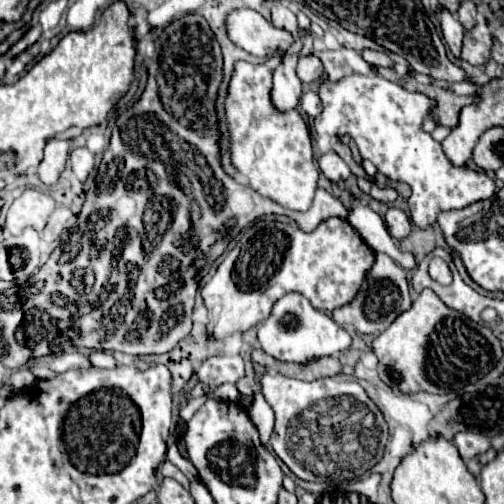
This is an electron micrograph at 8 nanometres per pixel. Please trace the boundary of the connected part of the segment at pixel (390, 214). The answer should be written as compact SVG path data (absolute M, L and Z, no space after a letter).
M389 207L385 221L387 221L387 229L389 229L391 237L395 237L395 239L403 239L403 237L407 237L409 231L411 231L411 221L409 221L409 217L405 215L405 211L401 211L401 209L397 209L397 207Z

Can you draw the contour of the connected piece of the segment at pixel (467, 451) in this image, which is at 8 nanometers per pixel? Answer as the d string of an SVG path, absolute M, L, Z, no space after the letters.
M473 431L457 433L455 435L455 445L457 445L457 449L459 449L459 453L465 461L477 457L479 453L485 453L491 447L489 437L481 435L481 433L473 433Z

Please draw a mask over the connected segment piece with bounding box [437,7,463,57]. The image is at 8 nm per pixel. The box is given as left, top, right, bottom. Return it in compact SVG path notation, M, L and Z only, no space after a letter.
M443 7L439 11L439 23L441 23L441 31L443 31L443 39L445 43L449 45L451 53L455 57L459 57L459 51L461 51L461 41L463 41L463 25Z

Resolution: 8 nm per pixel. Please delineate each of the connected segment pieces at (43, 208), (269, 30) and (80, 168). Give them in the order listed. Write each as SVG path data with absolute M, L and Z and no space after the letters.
M25 189L21 197L17 197L11 203L5 227L11 235L19 235L25 227L43 231L53 209L55 209L55 199L51 195L37 189Z
M233 9L227 13L225 29L237 47L255 57L283 53L293 43L293 37L287 31L275 29L267 19L263 19L261 13L253 9Z
M77 147L77 149L71 151L69 159L71 159L73 173L79 177L79 181L85 181L87 175L89 175L89 173L93 171L93 167L95 167L93 153L91 153L87 147Z

